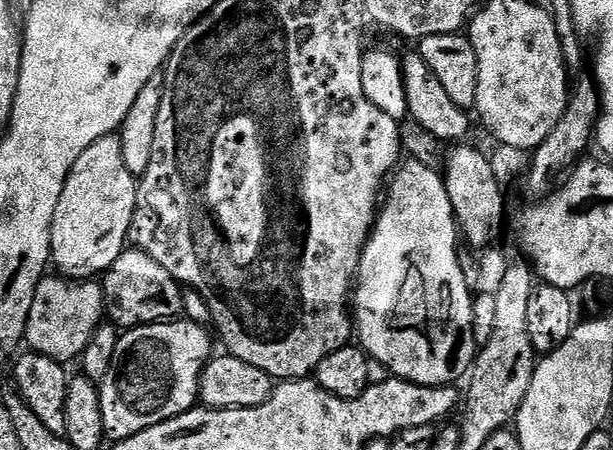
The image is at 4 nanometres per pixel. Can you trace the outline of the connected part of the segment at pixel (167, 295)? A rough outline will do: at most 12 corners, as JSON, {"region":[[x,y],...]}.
{"region":[[127,248],[103,275],[118,328],[183,314],[183,287],[147,252]]}

